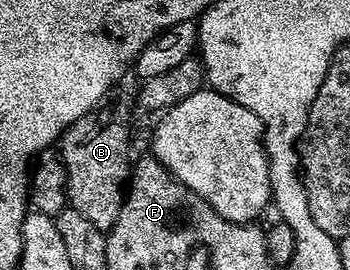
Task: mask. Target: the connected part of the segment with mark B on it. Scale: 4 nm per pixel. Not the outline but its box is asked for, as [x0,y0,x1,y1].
[59,94,131,232]

